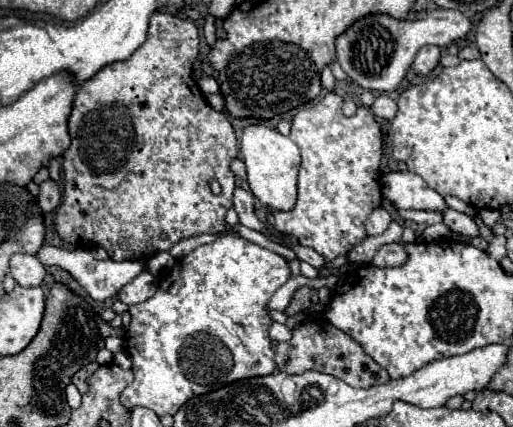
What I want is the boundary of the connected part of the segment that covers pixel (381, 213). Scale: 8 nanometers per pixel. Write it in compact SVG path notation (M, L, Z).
M378 207L378 209L374 209L372 215L366 219L364 227L366 227L368 235L380 235L380 233L386 231L386 227L390 225L390 221L392 221L392 219L390 219L388 211L386 211L384 207Z

